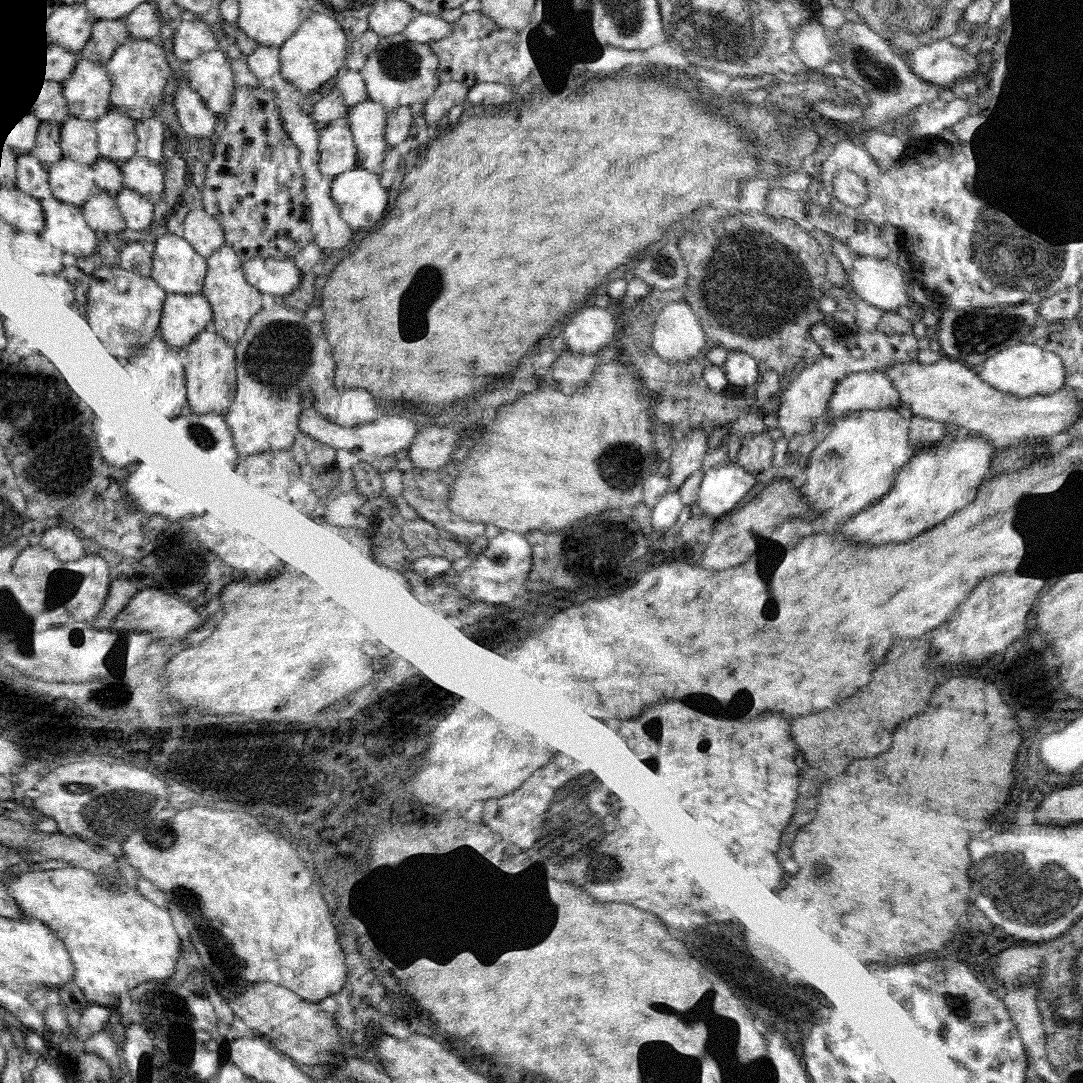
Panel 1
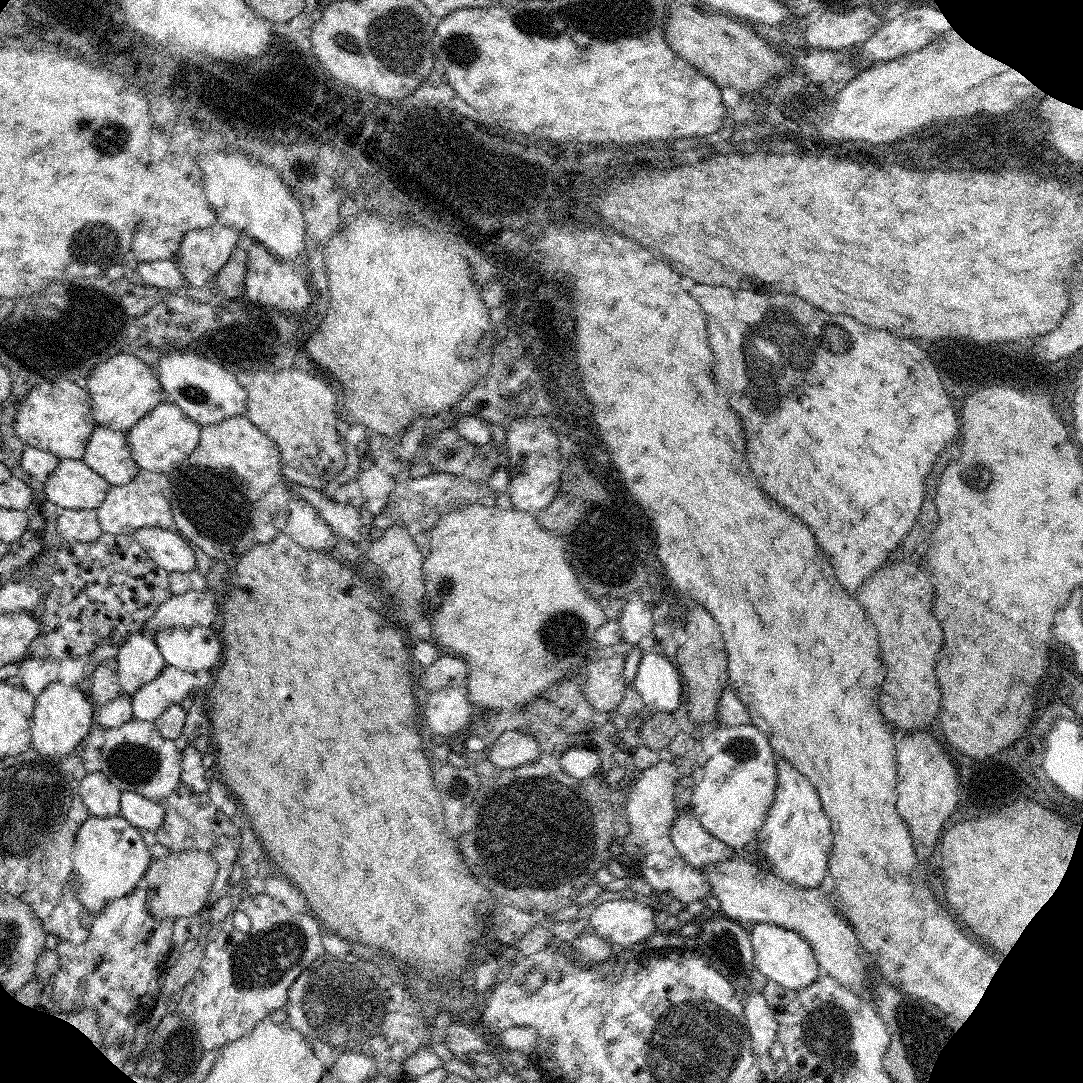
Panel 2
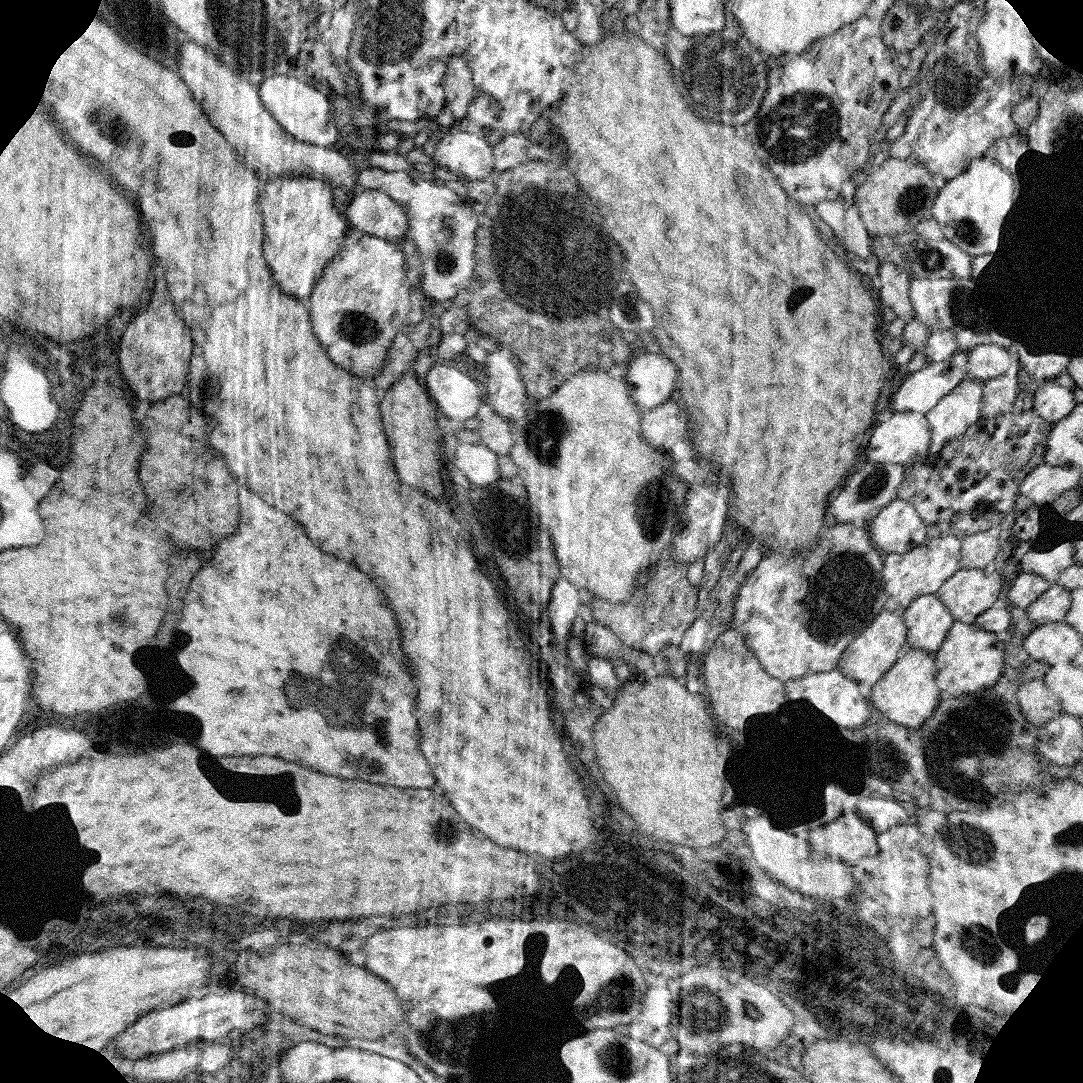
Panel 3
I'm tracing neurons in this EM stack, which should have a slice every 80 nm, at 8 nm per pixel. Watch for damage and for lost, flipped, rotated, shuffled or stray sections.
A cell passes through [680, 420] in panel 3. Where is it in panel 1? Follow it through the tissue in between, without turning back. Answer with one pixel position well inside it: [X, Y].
[570, 371]

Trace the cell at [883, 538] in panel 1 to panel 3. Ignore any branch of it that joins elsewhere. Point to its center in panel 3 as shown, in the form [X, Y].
[304, 237]

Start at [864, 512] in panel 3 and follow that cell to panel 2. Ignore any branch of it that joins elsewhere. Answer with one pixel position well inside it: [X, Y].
[197, 607]

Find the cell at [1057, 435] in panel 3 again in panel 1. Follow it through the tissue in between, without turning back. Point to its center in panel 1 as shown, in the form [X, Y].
[209, 76]

